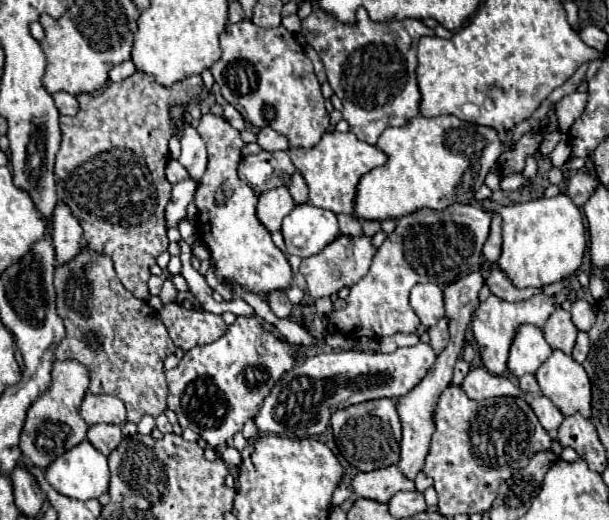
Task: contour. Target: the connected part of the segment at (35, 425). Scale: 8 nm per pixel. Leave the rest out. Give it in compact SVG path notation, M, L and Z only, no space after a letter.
M75 359L53 361L51 377L53 377L51 387L45 393L41 393L27 409L27 419L23 425L21 445L19 445L23 455L41 469L45 469L57 455L63 455L65 451L69 451L71 447L81 443L89 429L89 425L79 415L79 407L89 389L87 367L77 363Z

